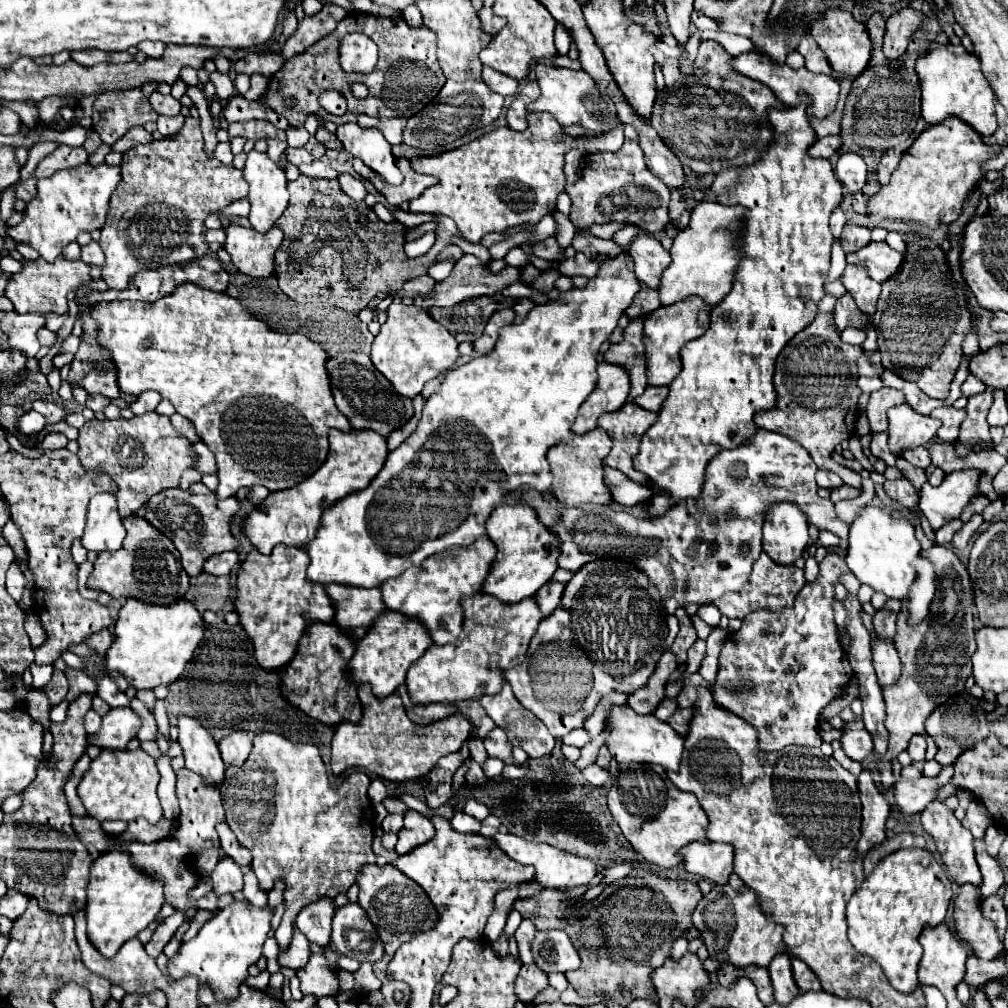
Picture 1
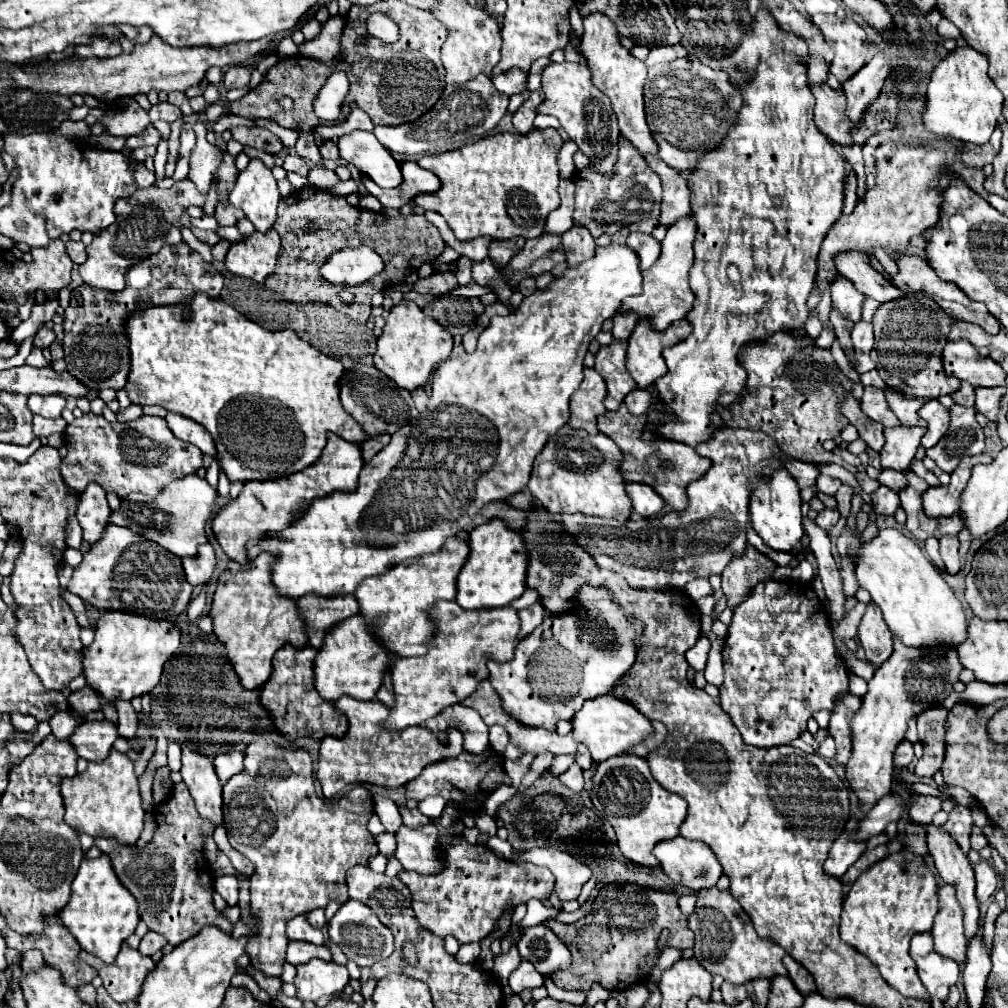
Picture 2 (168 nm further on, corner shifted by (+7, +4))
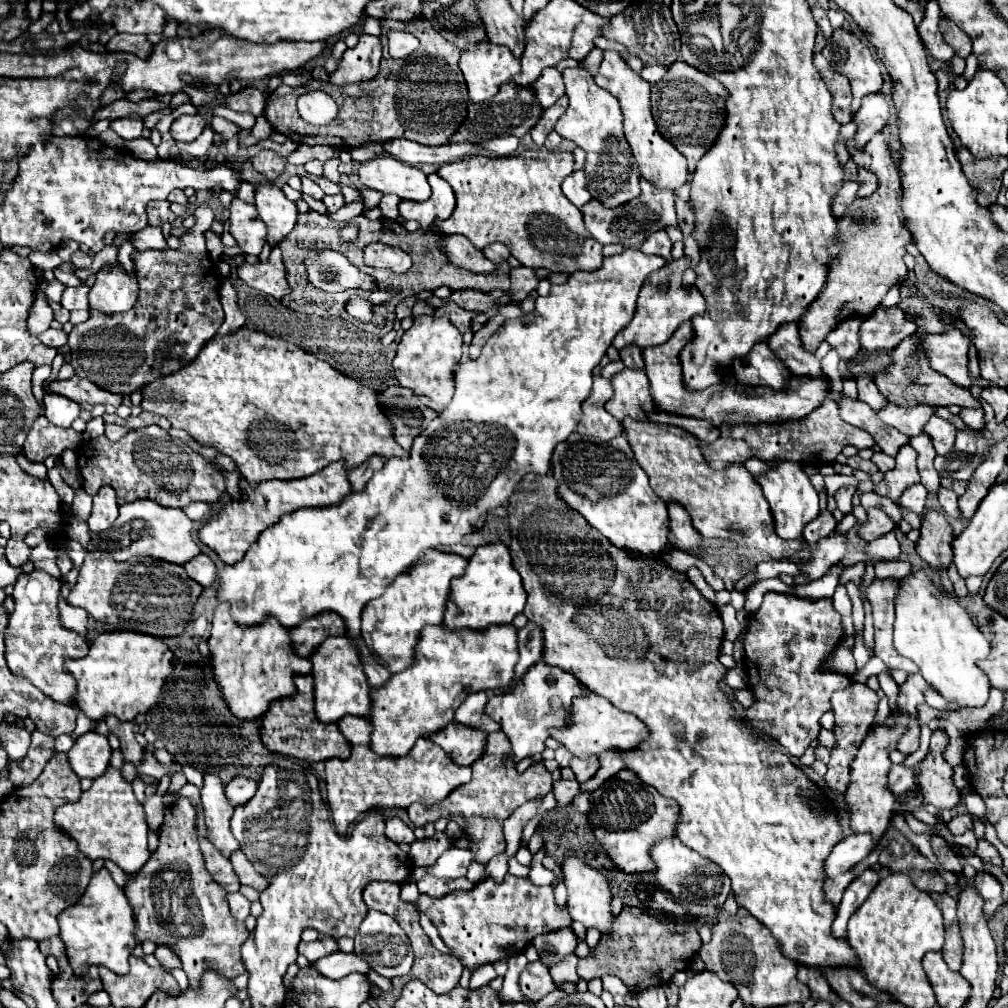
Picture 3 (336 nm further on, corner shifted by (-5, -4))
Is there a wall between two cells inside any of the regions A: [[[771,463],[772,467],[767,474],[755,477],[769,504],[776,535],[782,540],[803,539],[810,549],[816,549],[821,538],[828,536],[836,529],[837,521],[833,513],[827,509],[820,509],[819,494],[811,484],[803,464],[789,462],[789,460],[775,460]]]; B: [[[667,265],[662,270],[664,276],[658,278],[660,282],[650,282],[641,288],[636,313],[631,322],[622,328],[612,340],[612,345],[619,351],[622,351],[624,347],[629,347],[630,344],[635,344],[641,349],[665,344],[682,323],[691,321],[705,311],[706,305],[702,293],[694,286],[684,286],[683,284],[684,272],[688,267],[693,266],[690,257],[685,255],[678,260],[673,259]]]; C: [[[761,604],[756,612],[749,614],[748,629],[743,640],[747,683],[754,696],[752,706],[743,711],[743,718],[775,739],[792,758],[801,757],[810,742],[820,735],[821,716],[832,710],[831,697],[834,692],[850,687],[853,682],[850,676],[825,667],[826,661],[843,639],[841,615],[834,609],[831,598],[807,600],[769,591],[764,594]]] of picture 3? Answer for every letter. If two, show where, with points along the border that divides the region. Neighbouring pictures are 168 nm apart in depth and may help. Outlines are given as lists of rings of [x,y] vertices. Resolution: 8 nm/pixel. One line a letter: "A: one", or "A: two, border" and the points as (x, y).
A: two, border (821, 510), (803, 528), (803, 538)
B: one
C: one

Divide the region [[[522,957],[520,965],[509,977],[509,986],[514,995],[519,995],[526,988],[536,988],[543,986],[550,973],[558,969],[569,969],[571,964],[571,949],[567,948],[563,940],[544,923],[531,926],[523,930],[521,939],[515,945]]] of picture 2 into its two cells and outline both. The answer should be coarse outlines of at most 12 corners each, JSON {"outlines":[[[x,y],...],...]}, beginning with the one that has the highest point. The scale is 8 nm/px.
{"outlines":[[[544,923],[523,930],[515,945],[548,978],[569,969],[571,949]],[[522,959],[508,984],[519,995],[526,988],[543,986],[547,978]]]}

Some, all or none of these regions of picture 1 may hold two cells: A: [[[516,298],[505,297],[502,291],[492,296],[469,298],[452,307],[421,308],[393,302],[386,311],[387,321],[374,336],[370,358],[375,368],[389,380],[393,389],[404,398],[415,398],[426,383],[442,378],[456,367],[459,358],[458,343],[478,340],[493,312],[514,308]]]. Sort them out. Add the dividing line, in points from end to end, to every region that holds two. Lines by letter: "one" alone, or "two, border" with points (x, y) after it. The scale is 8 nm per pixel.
A: two, border (428, 309), (428, 313), (458, 342)

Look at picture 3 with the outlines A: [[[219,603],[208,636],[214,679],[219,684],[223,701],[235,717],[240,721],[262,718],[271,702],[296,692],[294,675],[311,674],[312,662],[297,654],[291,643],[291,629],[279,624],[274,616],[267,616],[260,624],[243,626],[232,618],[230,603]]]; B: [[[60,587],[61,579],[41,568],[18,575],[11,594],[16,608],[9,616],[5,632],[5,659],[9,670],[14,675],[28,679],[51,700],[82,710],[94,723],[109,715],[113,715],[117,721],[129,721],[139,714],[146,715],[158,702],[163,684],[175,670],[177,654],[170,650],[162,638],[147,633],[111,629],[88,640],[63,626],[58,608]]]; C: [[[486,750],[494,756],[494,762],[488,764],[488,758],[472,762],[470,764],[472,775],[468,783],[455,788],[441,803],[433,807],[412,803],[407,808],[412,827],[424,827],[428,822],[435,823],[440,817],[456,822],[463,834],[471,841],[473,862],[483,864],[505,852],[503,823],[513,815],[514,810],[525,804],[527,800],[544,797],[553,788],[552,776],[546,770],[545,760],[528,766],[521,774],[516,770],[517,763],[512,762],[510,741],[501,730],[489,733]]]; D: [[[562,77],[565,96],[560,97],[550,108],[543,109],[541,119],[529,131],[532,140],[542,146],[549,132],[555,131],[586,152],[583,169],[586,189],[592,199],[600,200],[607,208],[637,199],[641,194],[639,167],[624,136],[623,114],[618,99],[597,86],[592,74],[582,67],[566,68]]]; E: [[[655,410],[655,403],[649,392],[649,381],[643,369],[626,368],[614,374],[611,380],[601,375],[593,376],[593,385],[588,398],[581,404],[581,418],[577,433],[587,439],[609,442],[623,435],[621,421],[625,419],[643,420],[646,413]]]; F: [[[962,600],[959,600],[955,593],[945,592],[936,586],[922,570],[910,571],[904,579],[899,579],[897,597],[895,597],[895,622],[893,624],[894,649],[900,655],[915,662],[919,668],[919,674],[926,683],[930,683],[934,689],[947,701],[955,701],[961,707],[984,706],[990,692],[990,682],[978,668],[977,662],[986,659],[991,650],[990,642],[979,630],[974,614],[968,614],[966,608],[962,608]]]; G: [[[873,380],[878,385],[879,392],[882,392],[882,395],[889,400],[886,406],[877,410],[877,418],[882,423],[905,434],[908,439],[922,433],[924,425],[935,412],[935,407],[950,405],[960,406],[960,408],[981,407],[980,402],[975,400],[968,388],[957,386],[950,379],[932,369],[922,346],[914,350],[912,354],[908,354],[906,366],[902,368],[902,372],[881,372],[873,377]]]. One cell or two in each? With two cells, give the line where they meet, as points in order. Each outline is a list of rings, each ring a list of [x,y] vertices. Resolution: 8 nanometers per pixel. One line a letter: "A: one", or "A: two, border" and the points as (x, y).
A: one
B: two, border (90, 640), (84, 655), (78, 659), (70, 659), (64, 664), (76, 683), (76, 706)
C: one
D: two, border (565, 95), (568, 100), (567, 107), (556, 121), (552, 128), (553, 130)
E: two, border (611, 380), (613, 394), (604, 404), (604, 407), (620, 421)
F: one
G: two, border (888, 401), (901, 405), (919, 403), (934, 407)

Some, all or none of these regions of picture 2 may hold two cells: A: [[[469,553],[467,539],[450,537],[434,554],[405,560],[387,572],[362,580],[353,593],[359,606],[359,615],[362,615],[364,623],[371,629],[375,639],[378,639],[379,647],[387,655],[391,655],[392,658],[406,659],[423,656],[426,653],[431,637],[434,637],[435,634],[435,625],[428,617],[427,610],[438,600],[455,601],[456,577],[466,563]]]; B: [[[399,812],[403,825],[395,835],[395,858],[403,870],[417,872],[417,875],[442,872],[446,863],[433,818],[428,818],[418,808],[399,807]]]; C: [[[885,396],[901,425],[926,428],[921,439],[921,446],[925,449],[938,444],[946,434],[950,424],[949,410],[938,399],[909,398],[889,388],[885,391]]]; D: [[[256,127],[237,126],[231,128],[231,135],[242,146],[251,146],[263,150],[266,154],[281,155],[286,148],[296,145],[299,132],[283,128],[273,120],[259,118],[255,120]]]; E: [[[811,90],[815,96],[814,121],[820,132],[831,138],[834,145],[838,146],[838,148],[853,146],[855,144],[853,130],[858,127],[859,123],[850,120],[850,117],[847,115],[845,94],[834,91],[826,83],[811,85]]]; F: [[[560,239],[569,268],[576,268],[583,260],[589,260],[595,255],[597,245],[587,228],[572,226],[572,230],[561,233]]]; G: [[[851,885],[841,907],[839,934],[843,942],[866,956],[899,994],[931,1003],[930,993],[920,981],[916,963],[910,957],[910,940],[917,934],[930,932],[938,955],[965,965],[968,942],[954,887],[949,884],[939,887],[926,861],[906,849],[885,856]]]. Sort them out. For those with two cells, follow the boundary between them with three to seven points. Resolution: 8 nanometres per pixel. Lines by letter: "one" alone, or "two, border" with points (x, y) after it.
A: one
B: two, border (432, 823), (430, 822), (415, 829), (405, 824), (403, 825)
C: two, border (926, 400), (917, 410), (918, 415), (926, 423), (926, 427)
D: two, border (256, 126), (263, 126), (271, 131), (285, 148)
E: one
F: one
G: two, border (938, 886), (937, 911), (929, 929), (930, 931)

